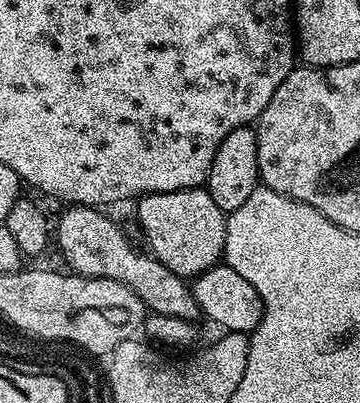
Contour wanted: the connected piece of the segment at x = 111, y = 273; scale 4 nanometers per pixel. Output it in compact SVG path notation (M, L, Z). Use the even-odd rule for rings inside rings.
M78 206L56 220L56 240L58 248L66 259L65 267L72 270L76 276L99 276L120 282L128 286L136 295L145 302L147 309L153 314L168 314L179 316L185 320L194 320L199 315L198 303L194 300L193 287L183 277L172 274L155 260L149 251L141 250L106 216L102 210L91 210L86 206ZM70 267L70 268L69 268Z

